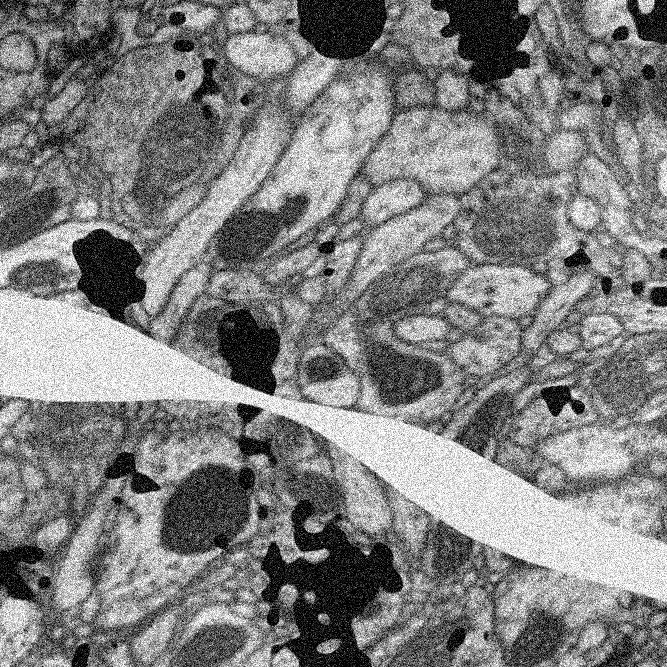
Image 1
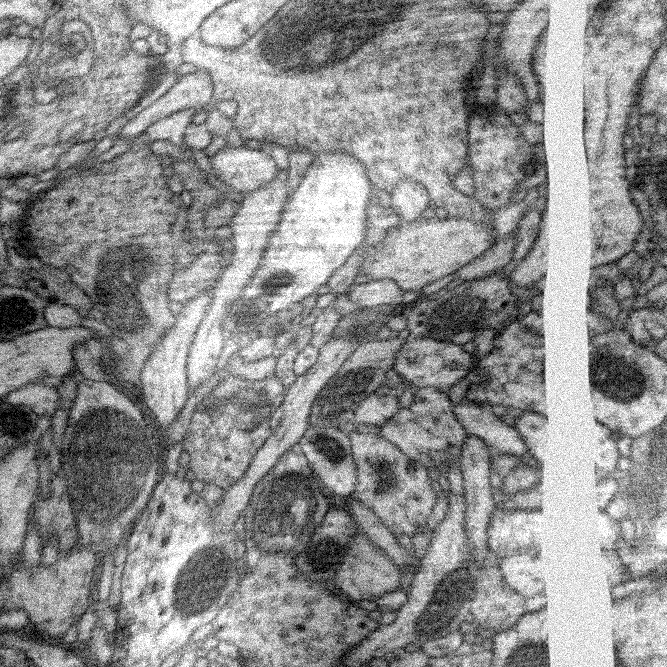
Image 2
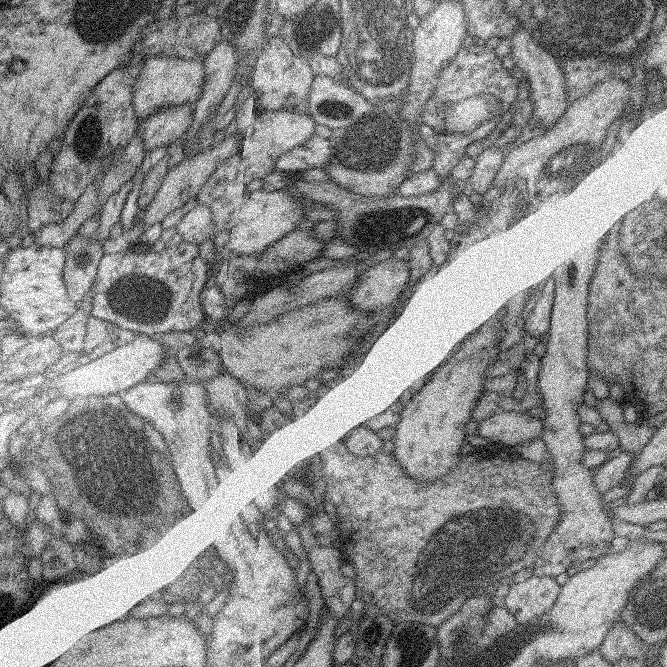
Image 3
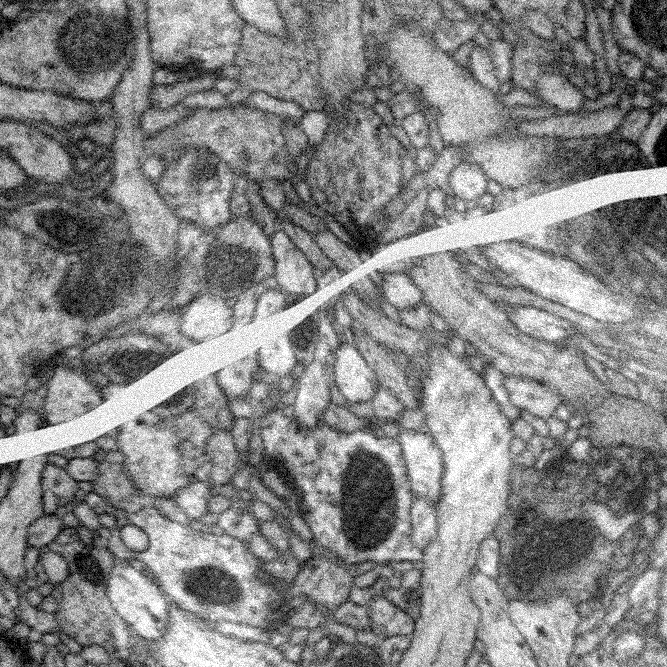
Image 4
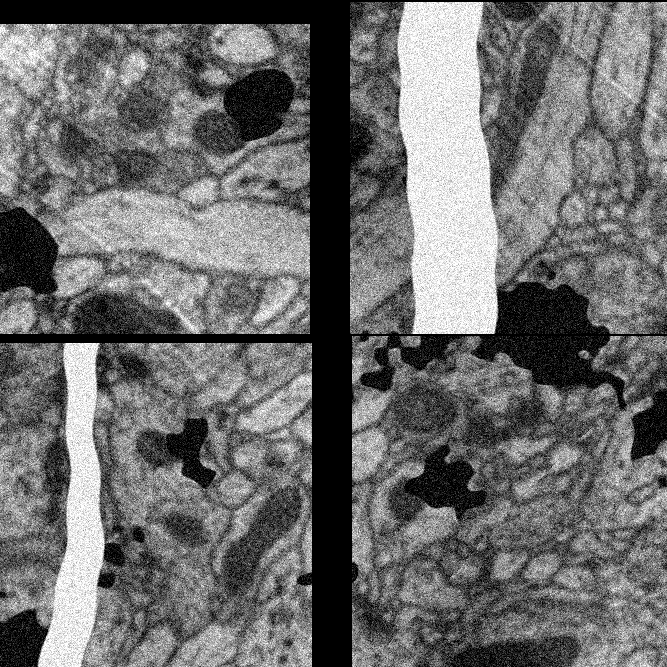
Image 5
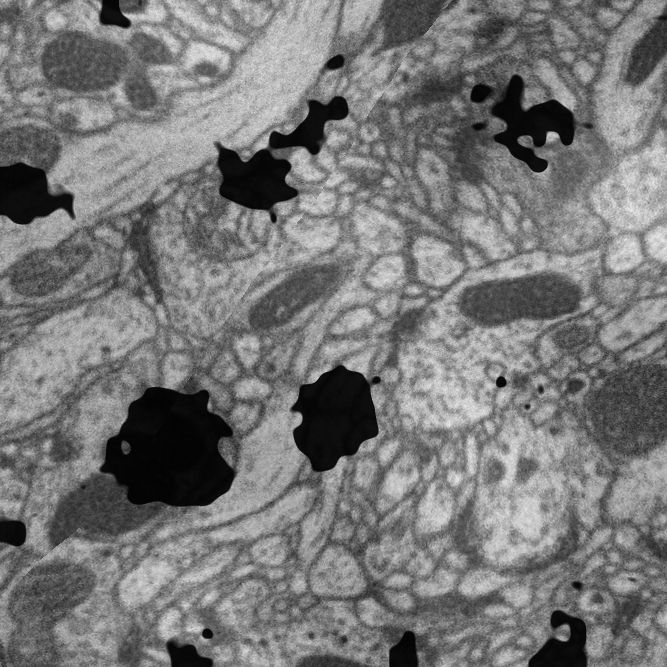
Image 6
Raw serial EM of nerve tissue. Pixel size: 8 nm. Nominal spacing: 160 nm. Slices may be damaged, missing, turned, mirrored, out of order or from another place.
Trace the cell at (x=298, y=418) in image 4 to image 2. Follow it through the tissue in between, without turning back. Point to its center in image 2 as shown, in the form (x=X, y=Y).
(x=503, y=440)

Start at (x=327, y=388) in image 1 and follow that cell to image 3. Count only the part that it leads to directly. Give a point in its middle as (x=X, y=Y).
(x=332, y=104)

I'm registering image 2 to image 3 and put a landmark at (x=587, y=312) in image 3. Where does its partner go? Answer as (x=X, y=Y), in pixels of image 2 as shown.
(x=157, y=250)

